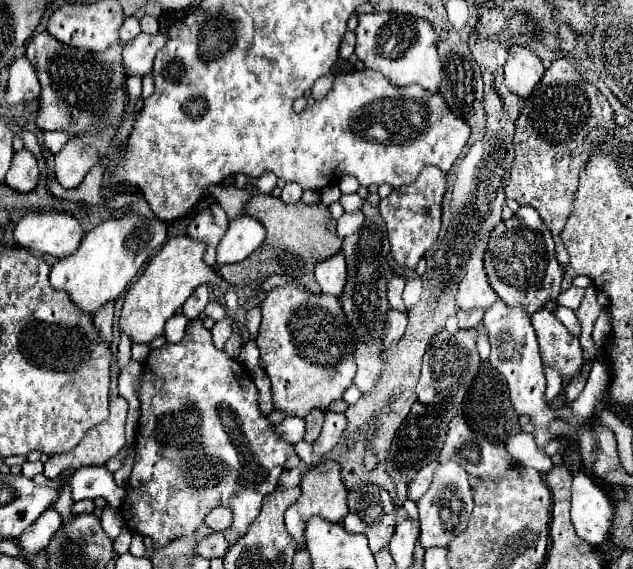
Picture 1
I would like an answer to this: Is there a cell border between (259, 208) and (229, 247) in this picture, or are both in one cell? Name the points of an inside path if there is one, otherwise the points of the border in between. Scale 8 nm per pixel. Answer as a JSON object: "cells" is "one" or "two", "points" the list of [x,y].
{"cells":"two","points":[[223,265],[244,261],[257,247],[261,246],[262,240],[265,240],[266,231],[263,224],[258,219],[244,214]]}

